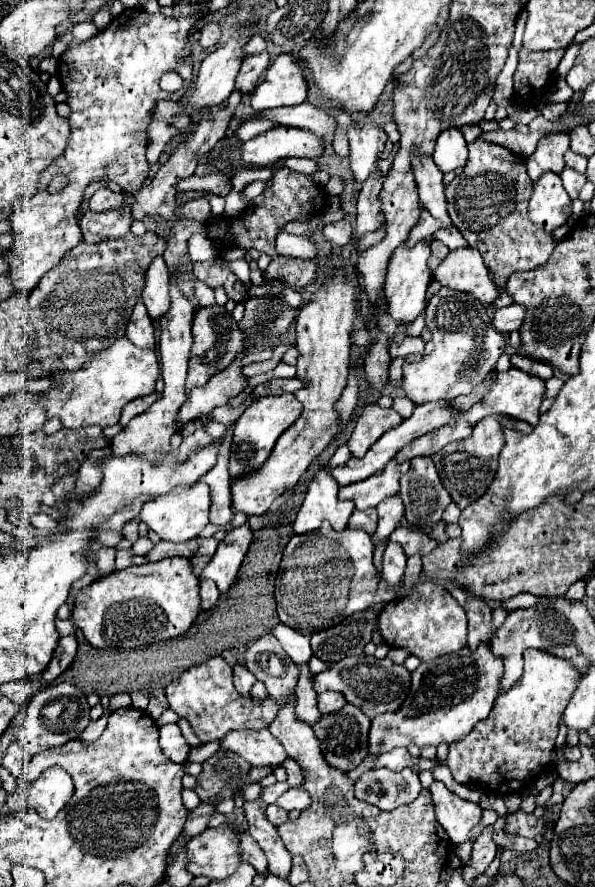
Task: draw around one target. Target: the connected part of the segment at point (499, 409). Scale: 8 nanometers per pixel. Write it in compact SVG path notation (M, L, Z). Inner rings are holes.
M510 368L508 372L498 372L496 376L496 382L490 382L490 392L488 396L480 402L480 404L474 404L468 412L462 412L458 414L454 420L468 420L472 426L476 426L476 422L480 422L482 418L490 416L490 414L504 414L504 416L510 416L510 418L516 418L516 420L524 420L532 426L538 424L538 418L540 418L540 404L544 400L544 394L546 394L546 384L540 380L540 378L534 378L522 370L516 370L516 368Z

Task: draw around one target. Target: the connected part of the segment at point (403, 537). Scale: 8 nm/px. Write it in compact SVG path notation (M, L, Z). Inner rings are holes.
M400 526L400 528L396 528L392 532L390 540L400 542L408 556L414 556L414 554L424 556L424 554L430 554L430 550L434 550L438 546L438 542L430 538L430 534L422 532L416 526Z

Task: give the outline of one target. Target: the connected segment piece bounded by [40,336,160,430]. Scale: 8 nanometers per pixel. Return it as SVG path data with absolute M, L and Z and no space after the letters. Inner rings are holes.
M122 336L108 350L92 356L92 360L84 364L82 370L58 372L50 376L50 380L56 382L58 386L44 392L40 404L46 408L48 418L52 416L60 418L60 422L66 428L78 430L92 424L106 428L118 424L122 408L130 400L152 394L158 376L160 376L160 364L156 352L138 350L134 344L130 344L130 340Z

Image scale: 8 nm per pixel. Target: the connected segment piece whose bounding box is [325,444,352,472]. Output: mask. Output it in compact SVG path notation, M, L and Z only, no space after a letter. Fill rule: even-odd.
M346 444L342 445L334 453L325 469L331 472L336 466L345 464L351 457L348 446Z

